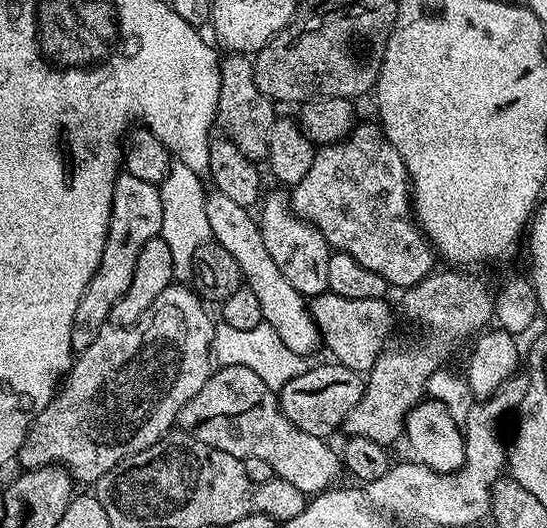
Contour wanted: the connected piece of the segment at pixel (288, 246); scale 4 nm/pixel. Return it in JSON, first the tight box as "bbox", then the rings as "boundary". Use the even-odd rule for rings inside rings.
{"bbox":[261,190,332,297],"boundary":[[[285,190],[265,192],[261,200],[262,228],[265,248],[273,263],[284,273],[284,278],[299,291],[302,296],[313,297],[324,295],[328,291],[328,261],[332,254],[332,248],[324,241],[320,229],[316,229],[308,221],[304,221],[294,212],[290,206],[290,197]]]}

